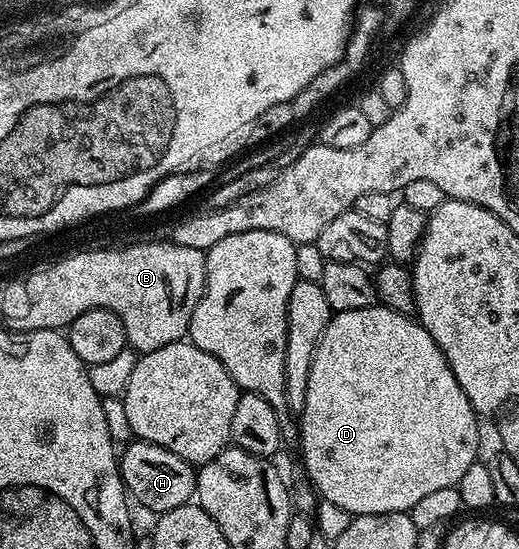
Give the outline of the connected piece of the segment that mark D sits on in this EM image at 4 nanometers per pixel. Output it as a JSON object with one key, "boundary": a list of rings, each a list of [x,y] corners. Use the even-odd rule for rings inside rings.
{"boundary":[[[380,305],[339,311],[330,318],[327,329],[313,354],[311,377],[307,377],[307,397],[303,409],[299,412],[301,459],[305,462],[305,471],[309,474],[310,481],[313,482],[312,490],[320,498],[322,495],[327,502],[334,503],[341,511],[350,511],[348,514],[353,517],[396,511],[408,513],[420,499],[427,497],[430,493],[456,487],[459,477],[463,477],[465,470],[478,462],[477,422],[479,422],[479,416],[473,410],[471,401],[467,401],[467,393],[463,393],[459,381],[455,381],[455,373],[451,373],[451,365],[447,365],[447,357],[443,357],[431,333],[427,333],[427,329],[421,326],[416,318],[401,315],[398,311],[392,311],[390,307]]]}

